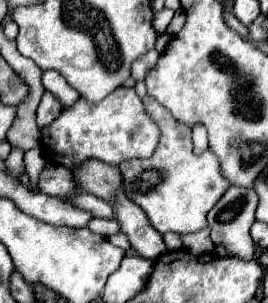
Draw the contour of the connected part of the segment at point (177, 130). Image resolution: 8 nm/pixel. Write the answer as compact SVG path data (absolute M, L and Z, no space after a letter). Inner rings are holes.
M146 96L142 102L148 116L160 128L160 142L150 158L134 158L118 166L122 174L122 190L128 200L136 202L146 212L150 224L160 234L198 232L206 228L206 214L222 198L222 194L228 190L230 184L226 182L226 178L222 178L218 160L210 150L206 150L202 156L192 154L192 138L190 138L192 130L186 124L174 120L172 114L164 106L160 106L154 98Z

